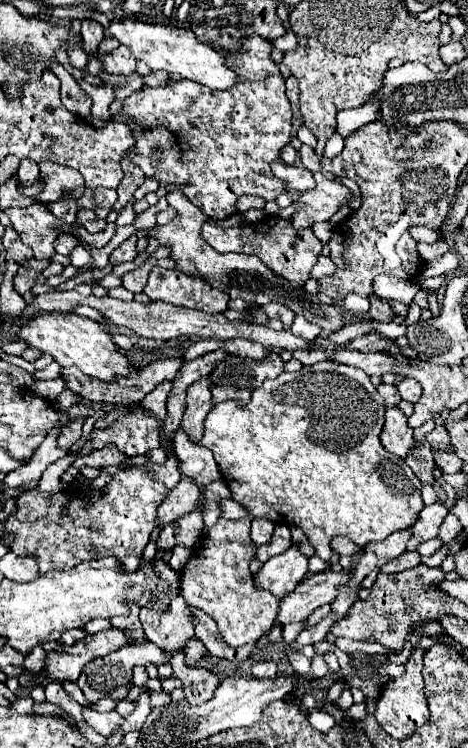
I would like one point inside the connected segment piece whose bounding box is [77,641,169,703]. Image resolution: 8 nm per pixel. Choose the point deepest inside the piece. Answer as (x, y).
(110, 676)

